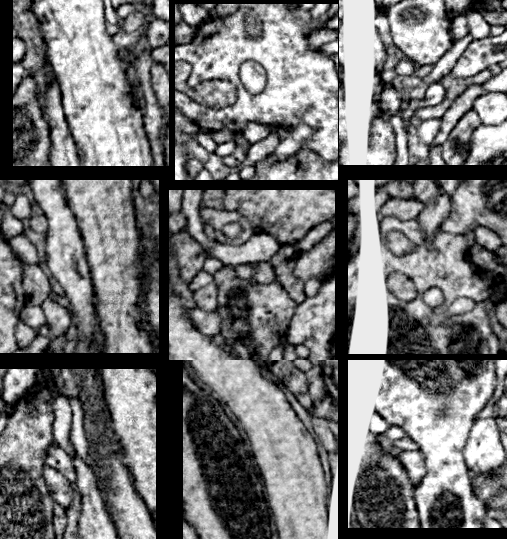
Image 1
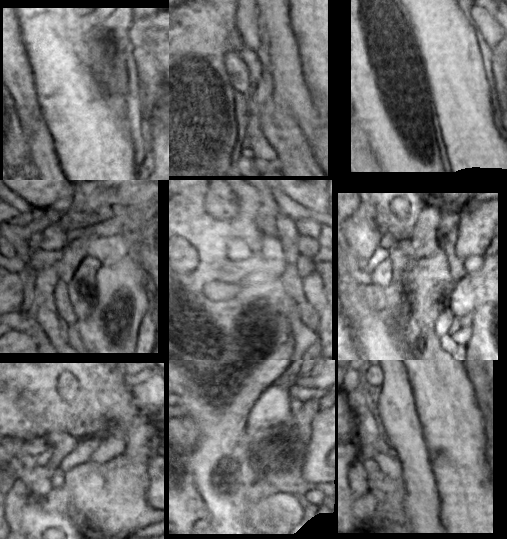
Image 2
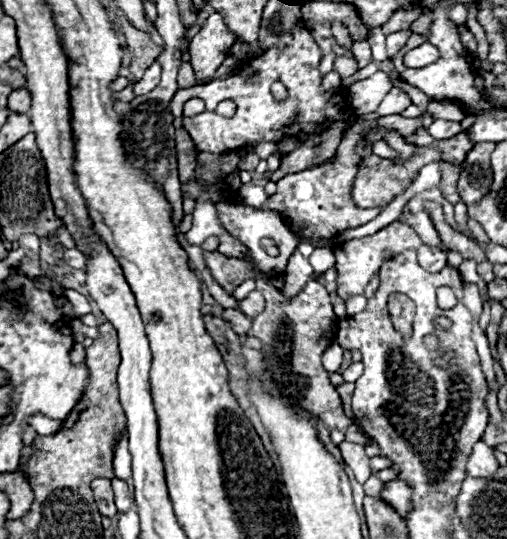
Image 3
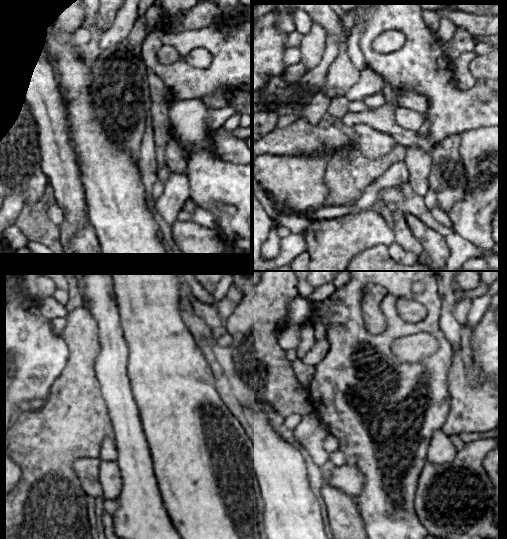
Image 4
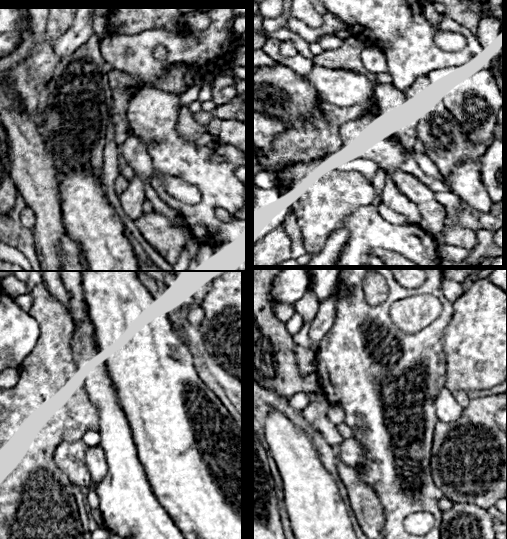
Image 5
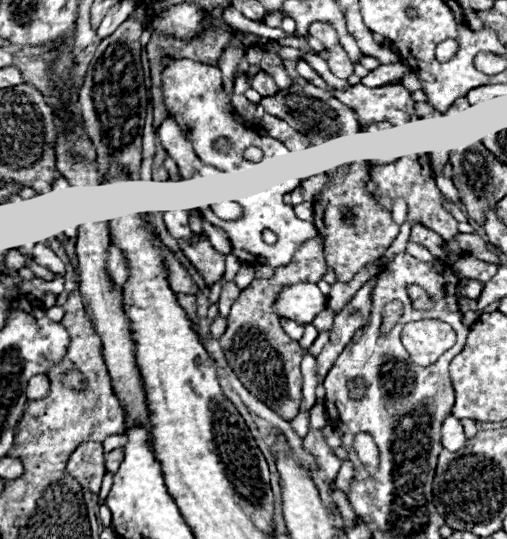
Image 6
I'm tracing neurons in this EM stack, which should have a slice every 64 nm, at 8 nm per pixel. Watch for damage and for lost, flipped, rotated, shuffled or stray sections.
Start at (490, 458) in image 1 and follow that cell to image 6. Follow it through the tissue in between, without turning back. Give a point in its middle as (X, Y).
(453, 435)

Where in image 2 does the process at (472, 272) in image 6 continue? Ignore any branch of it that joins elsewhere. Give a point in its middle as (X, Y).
(308, 246)

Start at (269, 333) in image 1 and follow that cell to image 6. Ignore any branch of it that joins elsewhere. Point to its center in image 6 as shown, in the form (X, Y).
(266, 363)

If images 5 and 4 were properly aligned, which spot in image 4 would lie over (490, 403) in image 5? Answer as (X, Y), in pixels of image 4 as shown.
(483, 447)

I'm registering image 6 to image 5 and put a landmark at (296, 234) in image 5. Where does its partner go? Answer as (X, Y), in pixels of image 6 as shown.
(324, 261)

